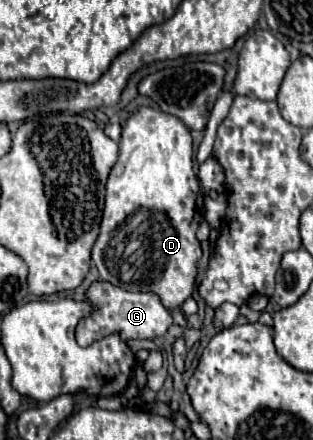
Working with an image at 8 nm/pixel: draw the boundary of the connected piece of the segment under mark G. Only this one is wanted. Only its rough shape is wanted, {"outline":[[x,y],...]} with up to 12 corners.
{"outline":[[107,281],[85,291],[93,311],[75,339],[157,339],[173,325],[151,291]]}

